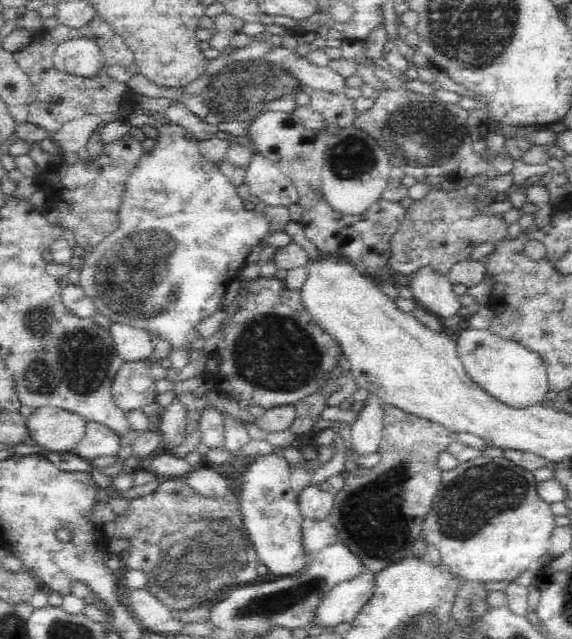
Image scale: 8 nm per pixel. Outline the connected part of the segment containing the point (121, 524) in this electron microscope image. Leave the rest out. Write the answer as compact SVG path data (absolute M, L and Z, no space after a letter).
M161 479L151 494L130 499L130 506L124 514L116 514L114 520L102 525L102 534L106 535L106 540L121 538L128 541L128 547L122 555L122 566L126 570L144 572L148 579L146 590L164 603L170 612L211 605L221 600L230 586L240 587L241 584L254 584L254 580L259 580L253 567L258 561L258 552L249 545L246 529L243 528L242 510L238 509L238 490L232 485L222 497L206 498L195 494L184 479Z

